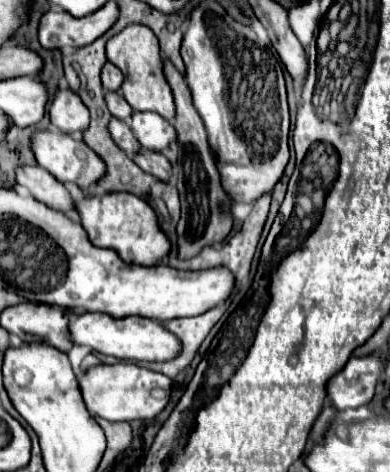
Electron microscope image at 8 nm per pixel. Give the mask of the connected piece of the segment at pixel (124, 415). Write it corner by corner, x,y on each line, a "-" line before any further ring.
98,364
86,370
86,374
78,380
82,398
92,416
100,416
112,422
130,422
130,420
146,420
154,418
170,400
172,380
148,368
136,364

